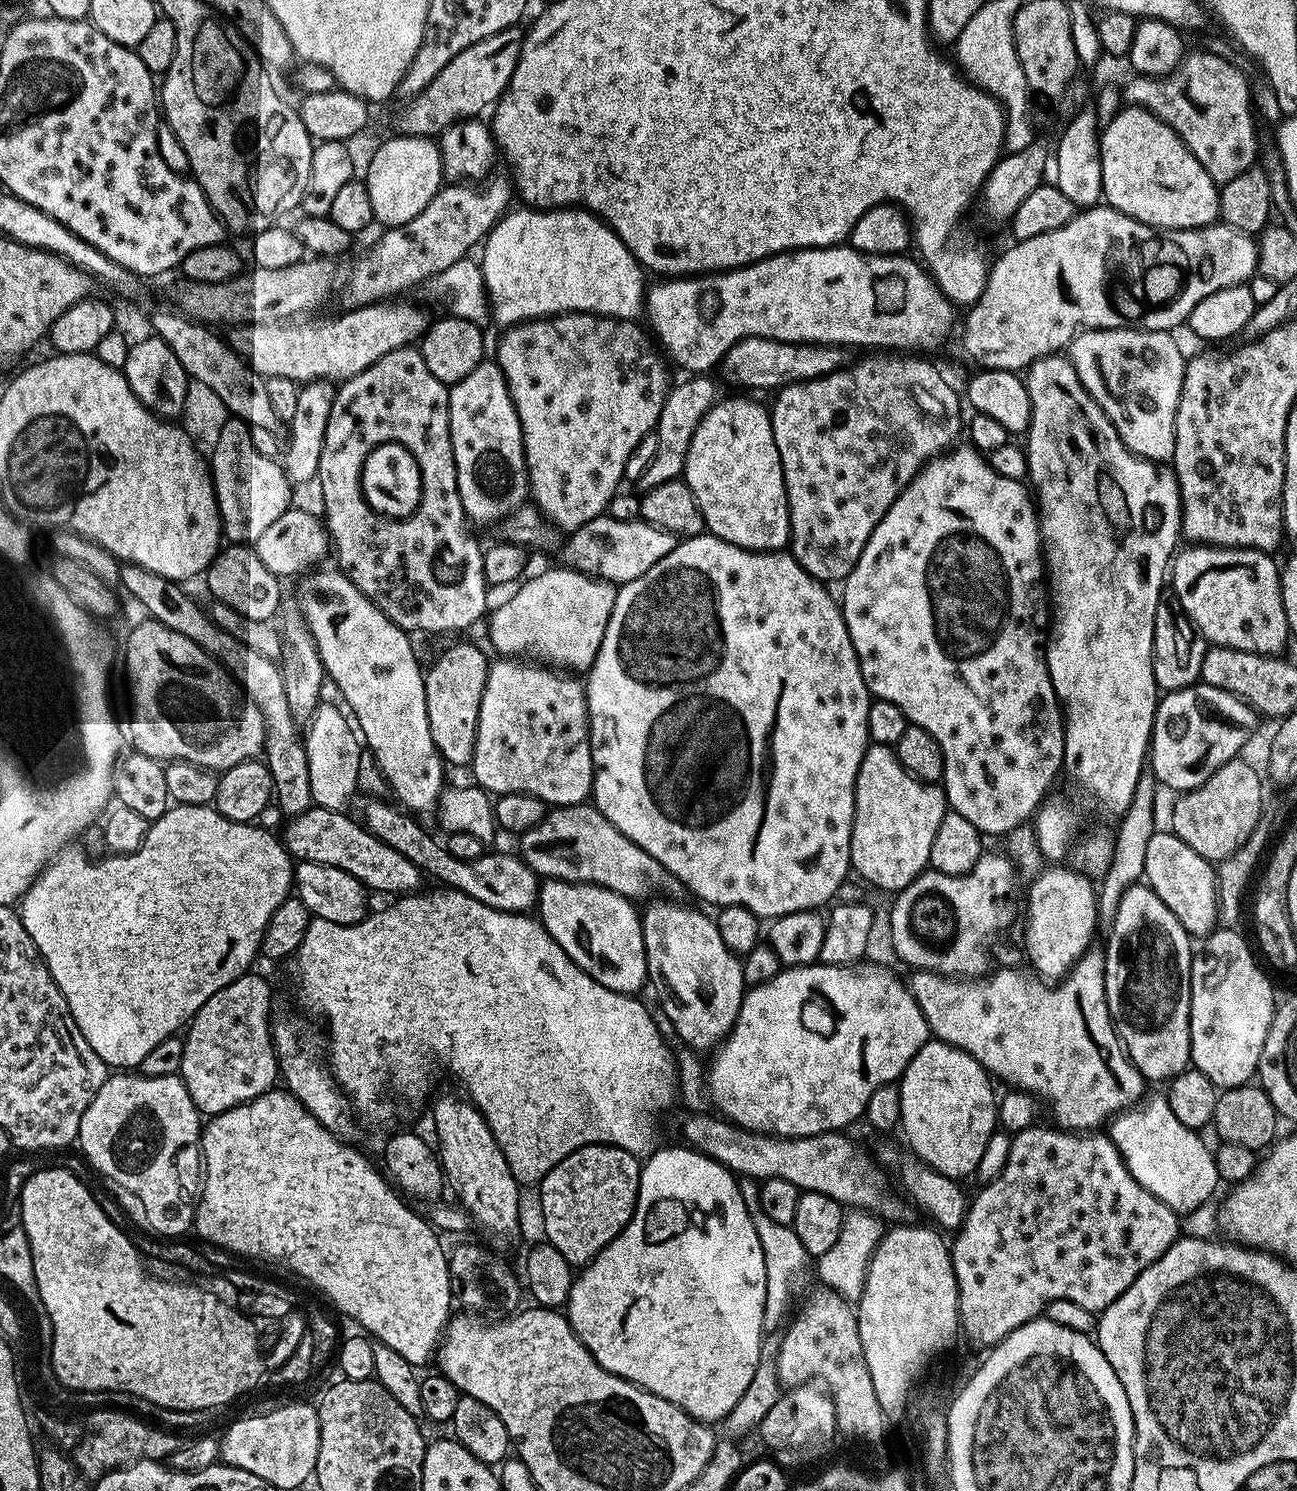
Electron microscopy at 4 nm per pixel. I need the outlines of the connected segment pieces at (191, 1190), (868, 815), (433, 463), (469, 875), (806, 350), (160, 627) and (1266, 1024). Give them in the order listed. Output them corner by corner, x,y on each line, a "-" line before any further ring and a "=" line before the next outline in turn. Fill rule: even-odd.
120,1070
109,1075
102,1090
94,1094
94,1102
90,1102
86,1114
82,1114
78,1148
102,1175
109,1176
140,1203
157,1237
180,1238
187,1228
189,1231
193,1227
196,1218
196,1202
202,1187
201,1131
202,1114
194,1106
179,1075
150,1078
=
869,743
856,779
856,817
850,842
855,875
857,872
865,885
873,884
889,894
910,886
929,867
934,834
949,810
939,783
926,784
911,776
889,745
=
419,347
399,348
382,358
378,358
378,362
374,362
374,366
362,370
362,374
343,381
337,387
334,406
330,410
330,422
326,422
326,438
324,439
322,454
320,455
318,485
320,484
320,492
324,495
324,512
322,511
322,516
326,521
330,544
334,549
334,556
336,552
336,560
340,563
337,564
339,571
343,572
344,576
354,586
358,586
358,590
362,590
362,594
366,594
366,598
370,598
370,602
374,602
374,606
378,606
378,610
382,610
382,614
386,614
386,618
390,618
390,622
394,622
409,634
417,634
416,632
464,632
471,624
476,623
480,619
480,621
483,621
490,608
490,603
488,604
490,585
484,580
484,548
482,544
479,544
472,537
472,532
468,529
470,521
464,515
462,498
458,494
458,470
454,466
454,446
450,442
448,390
449,385
444,384
438,378
434,378
434,374
430,374
430,369
426,367
426,362
422,358
-
379,444
400,444
406,450
410,450
410,454
414,454
414,458
418,462
420,477
424,483
424,491
422,493
422,503
417,506
415,512
410,516
393,518
378,514
365,502
360,494
360,471
364,469
364,463
368,455
=
368,800
364,804
362,823
370,834
374,834
386,846
398,850
402,858
410,858
414,866
418,866
421,873
441,880
441,885
451,891
461,892
494,910
528,914
537,907
540,899
541,877
519,855
508,852
485,851
484,855
473,860
454,858
443,843
440,844
419,824
415,815
401,810
395,803
387,804
384,800
-
400,811
400,812
399,812
-
532,908
532,909
531,909
=
748,336
745,340
737,340
730,350
726,350
718,368
724,371
724,380
728,384
737,384
740,388
761,388
771,393
838,371
850,360
844,352
847,351
839,344
791,344
761,336
=
144,618
144,621
128,636
128,645
124,648
124,664
128,667
128,696
132,699
132,717
126,720
126,736
130,741
131,747
137,753
148,755
159,762
185,760
188,764
193,764
199,768
206,768
208,771
217,774
225,772
227,768
238,766
247,760
257,759
263,753
264,719
258,710
258,706
254,706
247,696
244,695
240,685
232,679
231,675
217,661
213,660
208,653
202,651
193,640
186,638
186,634
178,634
166,627
165,624
158,623
157,620
=
1217,927
1203,941
1204,949
1201,952
1199,949
1192,961
1190,1064
1202,1074
1206,1074
1206,1078
1210,1078
1210,1082
1220,1090
1242,1086
1257,1075
1262,1046
1266,1042
1266,1034
1270,1030
1272,1015
1276,1013
1278,1003
1278,995
1276,996
1275,990
1272,989
1267,974
1260,969
1261,961
1253,945
1248,945
1236,932
1238,931
1231,927

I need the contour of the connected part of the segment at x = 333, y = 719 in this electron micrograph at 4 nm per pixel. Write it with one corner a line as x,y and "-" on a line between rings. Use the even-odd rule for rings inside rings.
318,707
307,725
308,736
306,732
302,740
308,755
310,790
315,807
335,812
349,807
347,804
360,784
360,748
362,752
361,737
354,731
349,717
341,712
336,708

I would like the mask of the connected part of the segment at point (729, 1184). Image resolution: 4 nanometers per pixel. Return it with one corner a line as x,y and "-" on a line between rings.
691,1146
679,1147
657,1147
643,1161
634,1214
620,1231
618,1238
611,1240
589,1264
579,1269
572,1281
566,1315
574,1334
586,1346
586,1350
590,1350
602,1370
610,1370
610,1374
637,1384
650,1394
658,1394
658,1398
666,1398
666,1402
678,1406
687,1416
693,1416
696,1420
720,1422
734,1410
759,1366
761,1339
765,1335
766,1262
762,1258
762,1242
758,1242
758,1230
754,1230
754,1222
740,1193
740,1180
736,1173

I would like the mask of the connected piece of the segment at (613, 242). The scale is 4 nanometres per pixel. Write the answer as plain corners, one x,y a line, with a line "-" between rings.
520,206
520,209
509,211
500,217
500,223
492,227
492,231
484,237
482,249
484,253
478,256
478,263
484,275
484,289
488,292
488,302
490,305
490,316
493,321
511,326
513,324
524,324
527,320
542,320
546,316
561,316
564,312
593,312
596,316
613,316
615,320
637,319
636,315
643,313
646,308
646,283
644,284
645,269
639,260
632,255
618,238
618,234
607,222
600,219
593,212
585,212
579,206
569,206
567,208
550,208
547,210
537,210
532,206

